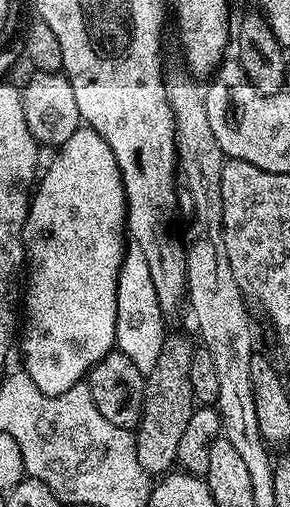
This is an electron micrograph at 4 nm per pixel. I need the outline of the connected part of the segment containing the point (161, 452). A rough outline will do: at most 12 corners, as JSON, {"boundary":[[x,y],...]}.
{"boundary":[[165,335],[144,378],[138,462],[176,464],[194,411],[194,340]]}

